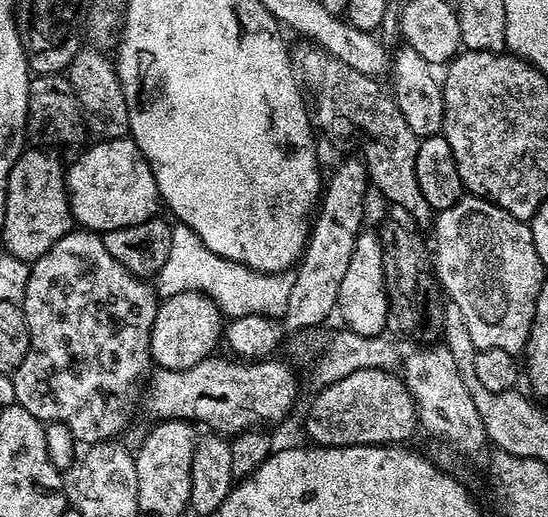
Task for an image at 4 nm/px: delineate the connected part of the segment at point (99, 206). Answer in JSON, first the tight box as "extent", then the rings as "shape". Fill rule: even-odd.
{"extent":[67,138,160,234],"shape":[[[132,138],[97,141],[72,166],[67,169],[67,192],[73,219],[83,229],[99,234],[138,225],[157,215],[160,197],[151,172],[139,146]]]}

